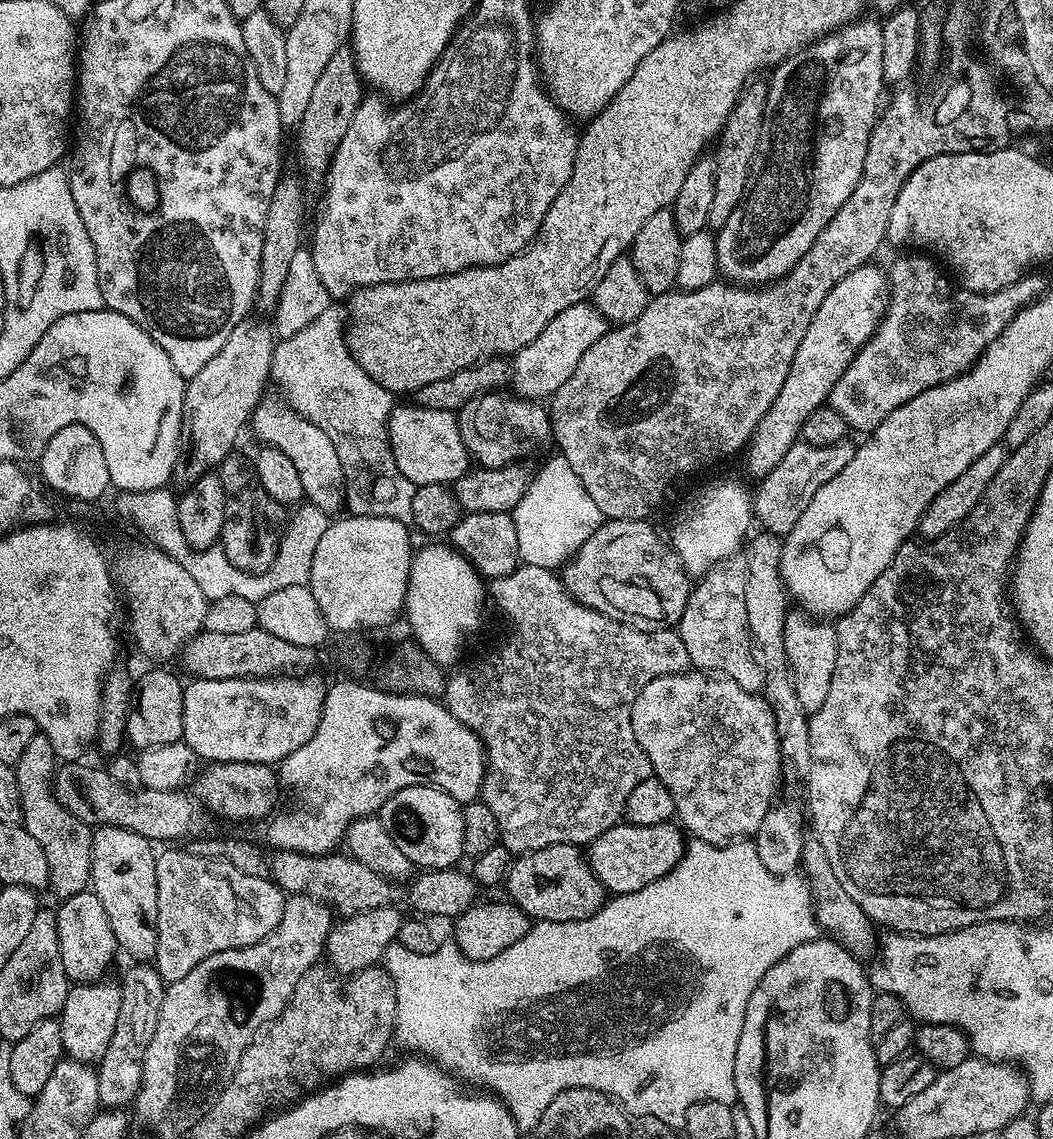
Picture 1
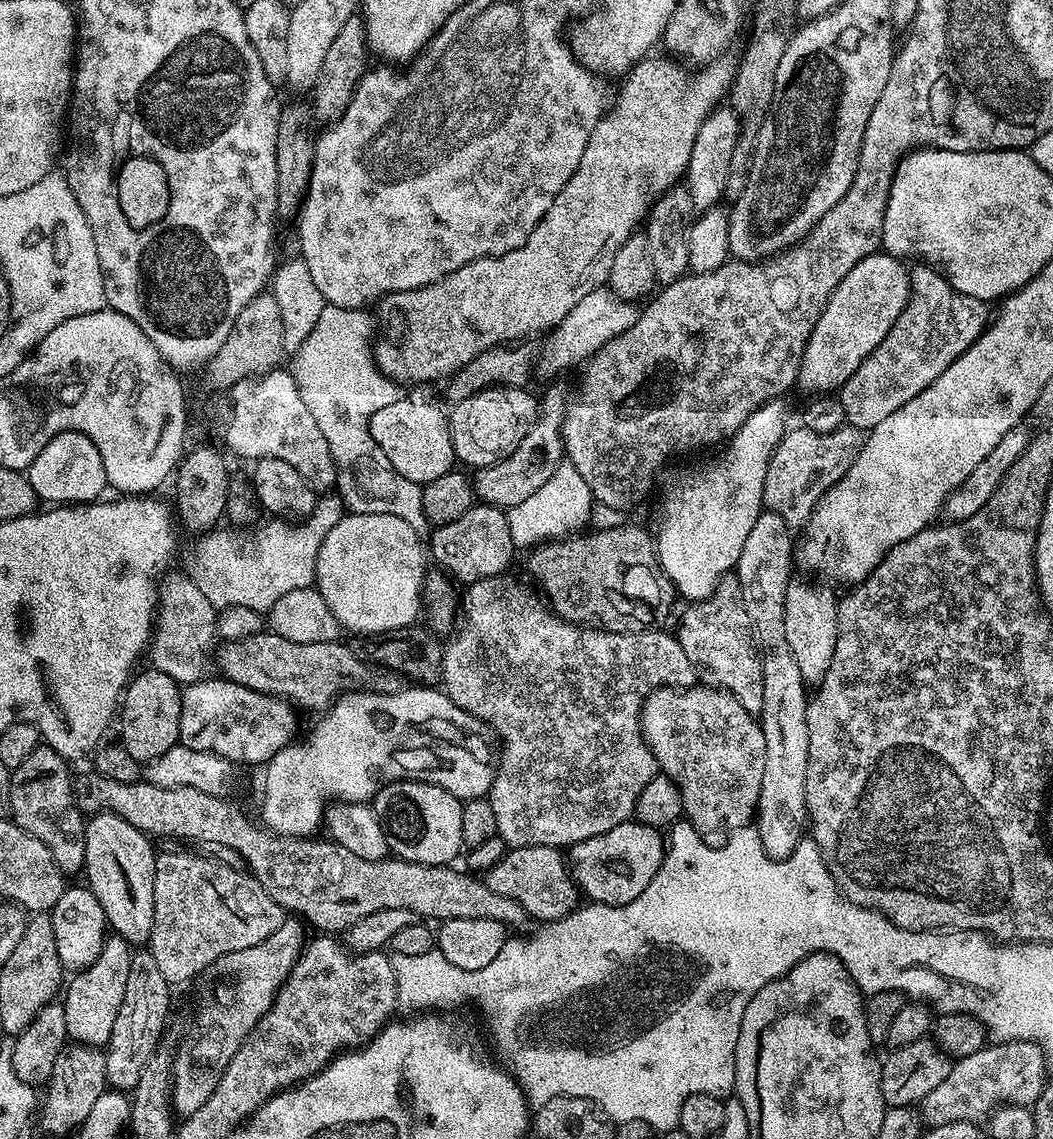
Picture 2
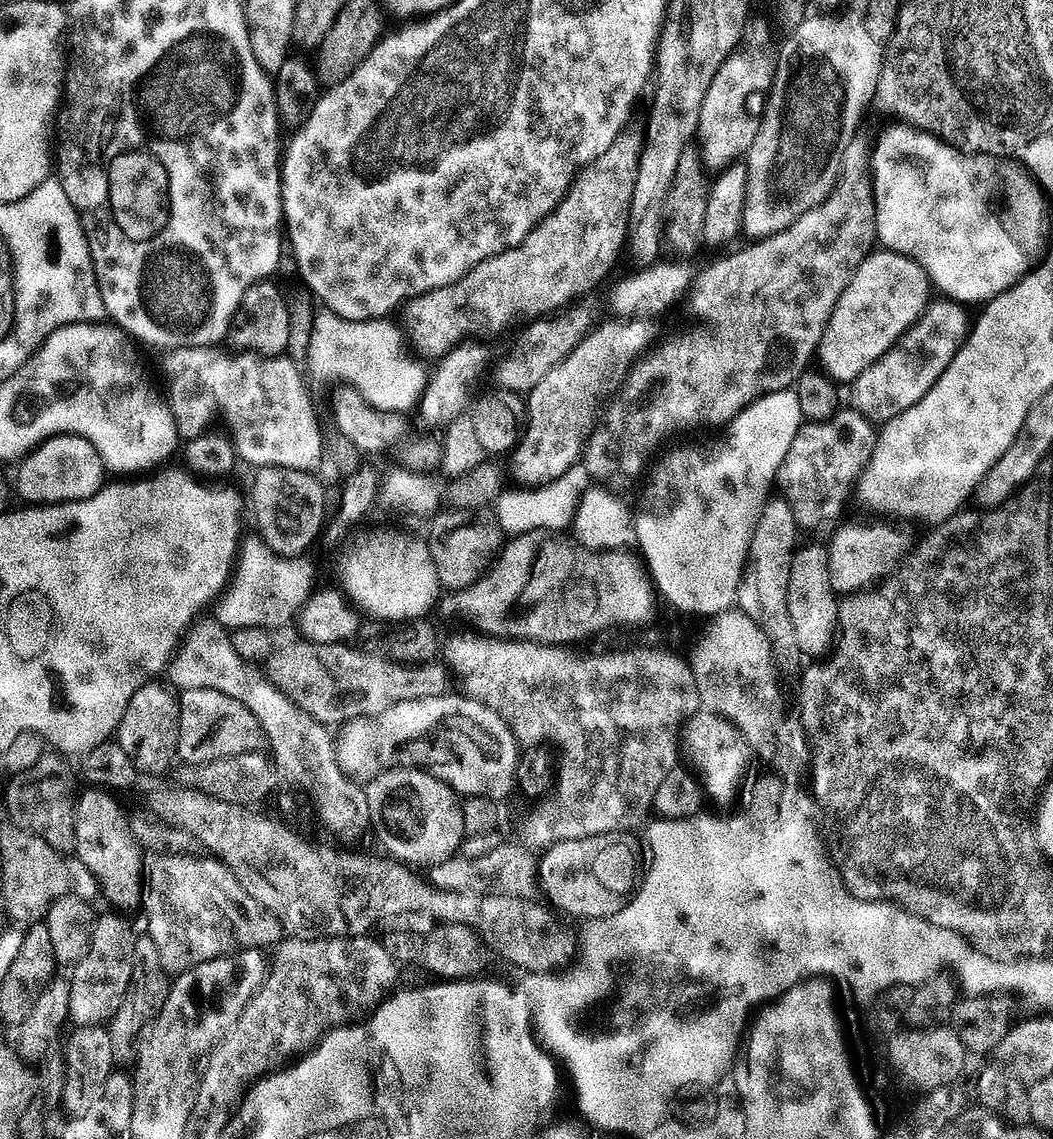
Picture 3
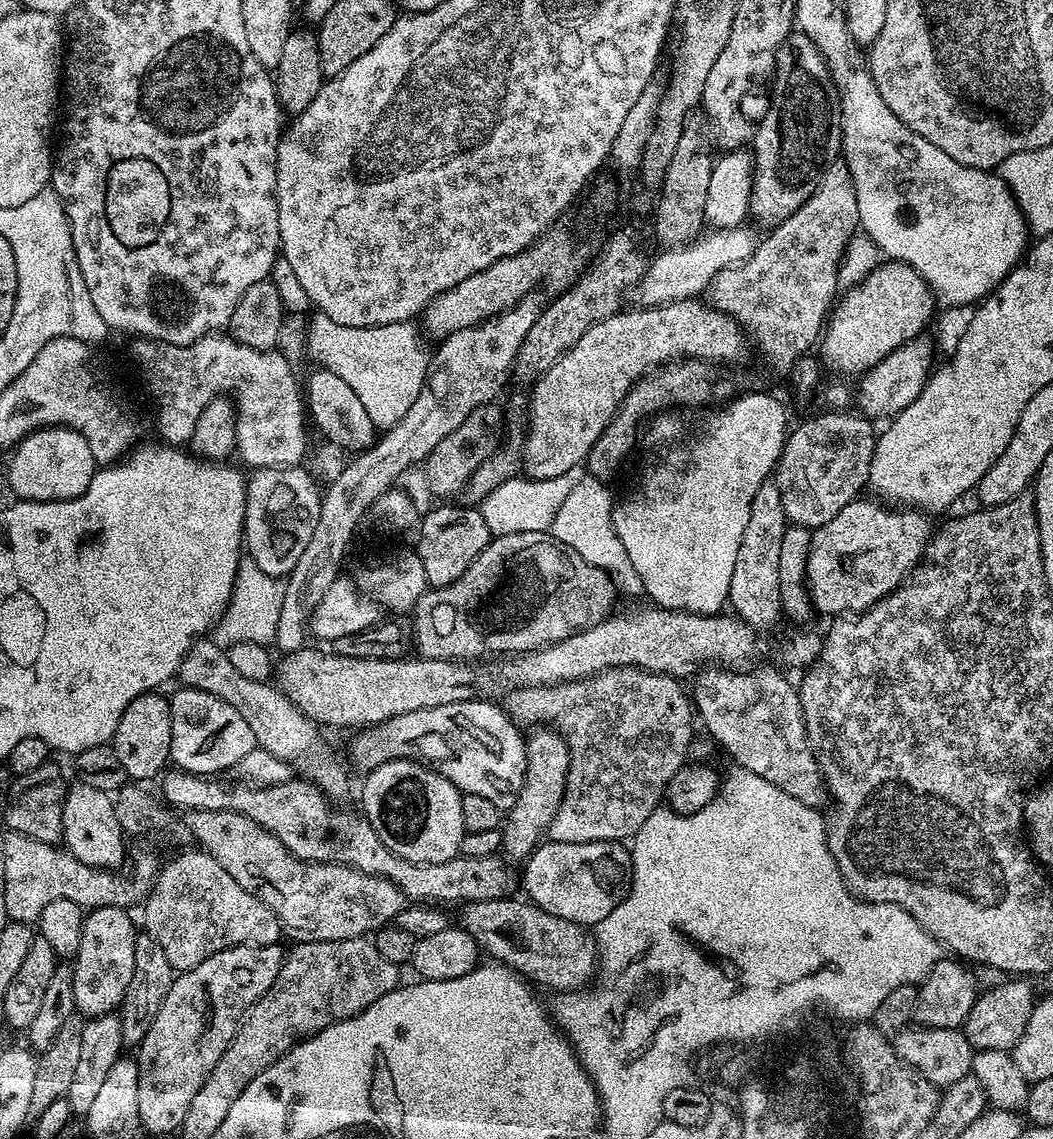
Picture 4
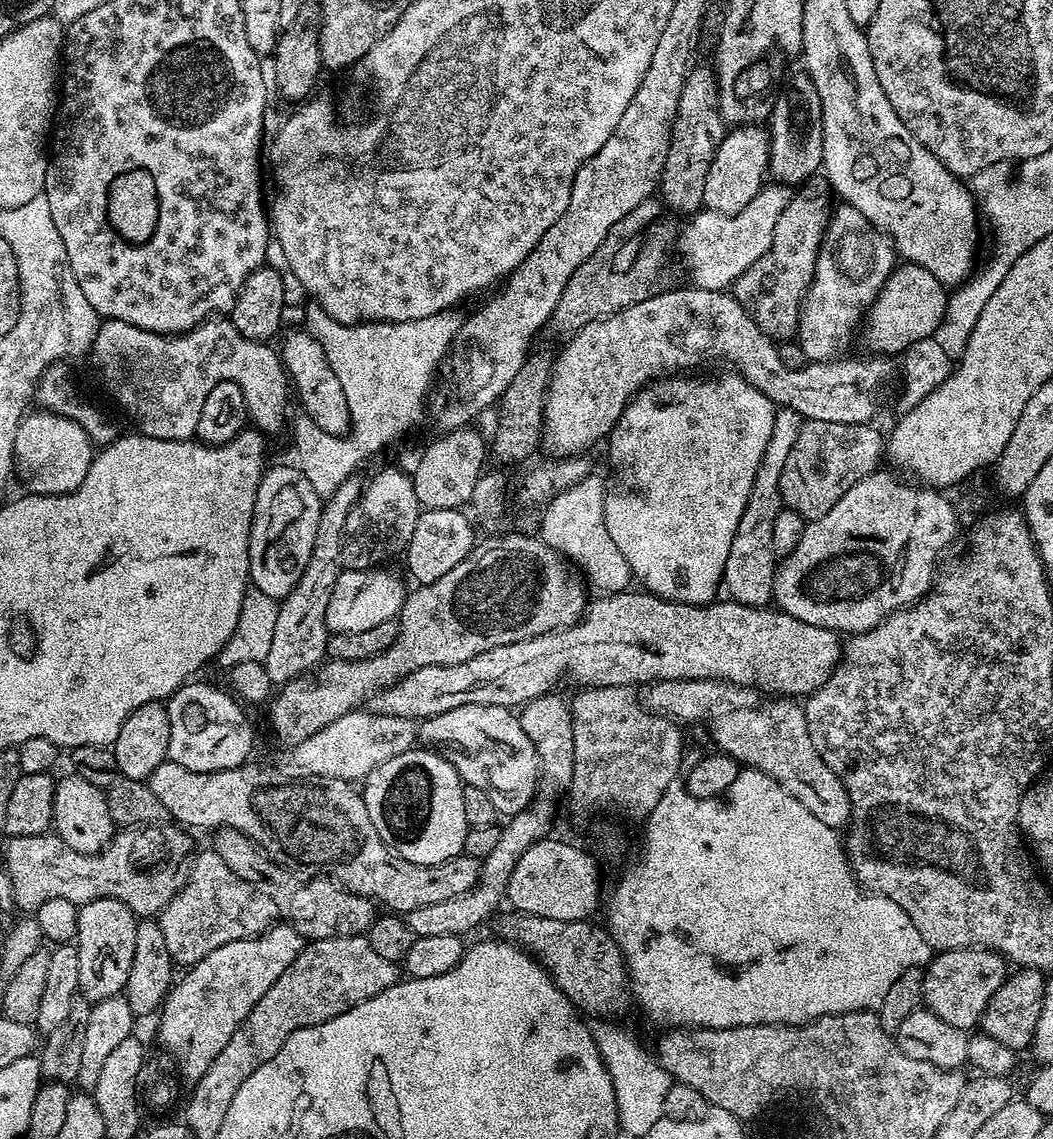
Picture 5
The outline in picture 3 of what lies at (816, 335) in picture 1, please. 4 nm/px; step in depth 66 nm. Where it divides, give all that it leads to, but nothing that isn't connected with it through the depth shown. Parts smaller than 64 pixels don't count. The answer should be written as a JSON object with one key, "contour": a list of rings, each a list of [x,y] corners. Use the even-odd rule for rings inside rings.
{"contour":[[[873,250],[857,264],[824,327],[815,359],[825,376],[851,382],[866,370],[924,312],[930,300],[930,277],[910,258],[897,252]]]}

